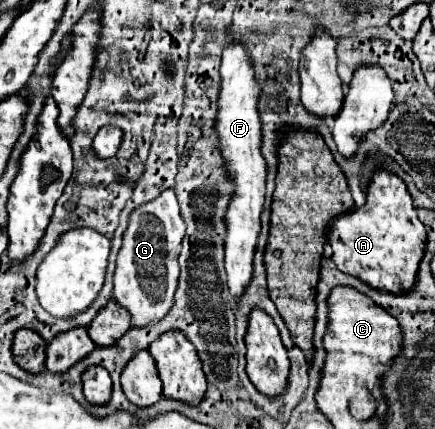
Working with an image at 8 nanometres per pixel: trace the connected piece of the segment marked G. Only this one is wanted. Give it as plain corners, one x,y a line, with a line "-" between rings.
171,189
155,201
137,207
131,213
129,227
123,235
123,247
117,257
113,299
131,313
131,327
145,327
161,321
173,307
179,281
179,253
185,237
185,221
179,213
177,197

